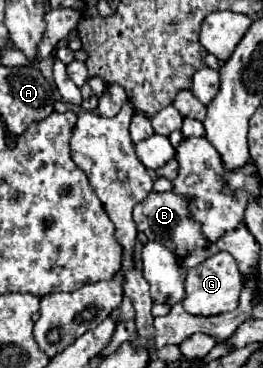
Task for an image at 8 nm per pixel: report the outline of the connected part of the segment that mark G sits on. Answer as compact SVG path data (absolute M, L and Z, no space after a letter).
M218 251L214 257L206 259L204 263L188 269L186 273L186 301L182 303L186 313L190 315L220 315L226 311L234 311L238 307L238 297L244 285L244 277L238 271L234 257L226 251Z

